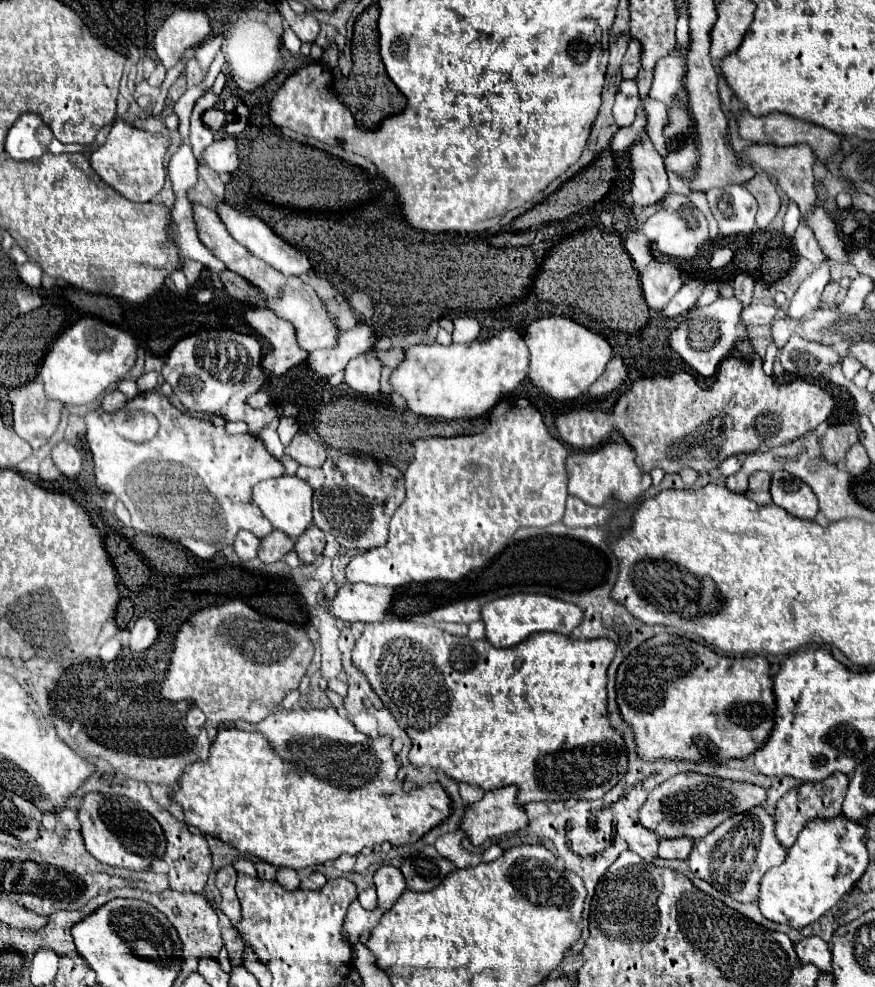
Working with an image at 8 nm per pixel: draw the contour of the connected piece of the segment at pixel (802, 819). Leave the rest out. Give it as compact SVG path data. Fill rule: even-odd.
M833 772L833 776L815 782L815 784L801 784L793 790L789 790L779 802L777 802L777 812L773 816L775 820L775 836L779 840L781 846L791 848L793 842L797 840L797 834L805 828L807 822L823 818L823 820L831 820L835 816L841 814L841 804L843 804L843 796L847 792L847 782L849 778L843 772Z

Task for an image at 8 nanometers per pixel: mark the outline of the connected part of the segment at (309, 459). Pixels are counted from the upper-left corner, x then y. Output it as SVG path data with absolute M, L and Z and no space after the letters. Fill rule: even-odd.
M297 432L291 440L291 444L285 448L285 454L289 454L293 460L297 460L303 466L311 466L311 468L319 468L327 454L323 450L323 446L319 442L315 442L309 434L305 432Z

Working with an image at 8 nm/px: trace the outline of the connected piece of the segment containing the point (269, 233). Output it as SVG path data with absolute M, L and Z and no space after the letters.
M217 202L217 208L215 212L219 214L221 222L225 224L225 228L229 230L229 234L239 242L243 244L253 256L261 258L263 262L267 262L269 266L277 268L279 272L283 272L285 276L301 276L301 274L309 274L311 272L311 264L305 256L305 252L289 246L281 236L277 236L261 218L253 216L253 218L243 218L233 206L229 206L227 202Z

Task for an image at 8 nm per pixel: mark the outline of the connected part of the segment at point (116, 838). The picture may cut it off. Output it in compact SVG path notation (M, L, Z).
M87 794L77 816L81 822L81 832L87 850L103 864L141 872L165 854L167 842L159 822L135 800L129 800L125 796Z

